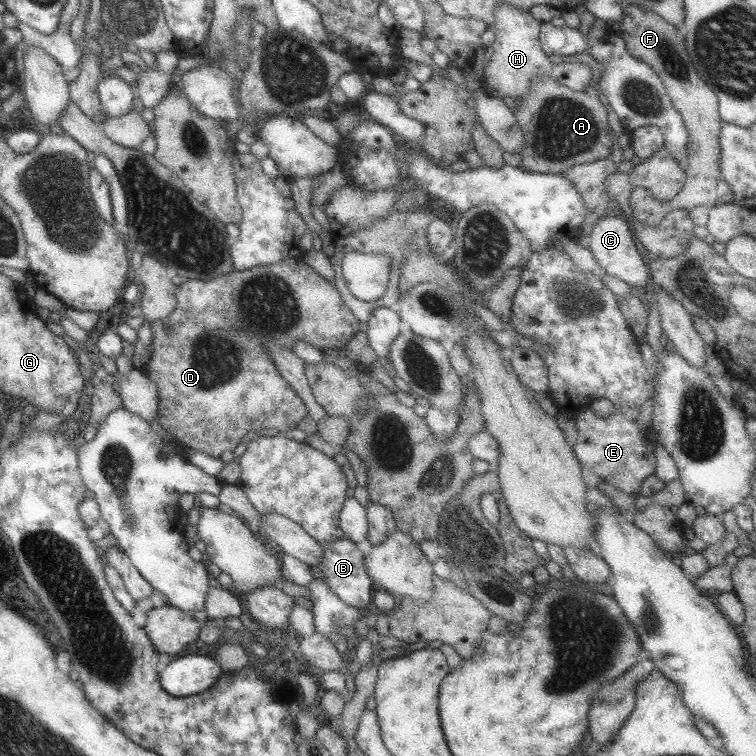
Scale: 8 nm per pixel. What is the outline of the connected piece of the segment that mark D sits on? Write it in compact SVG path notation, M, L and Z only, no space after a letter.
M293 256L275 264L231 270L209 280L184 279L175 287L174 296L176 306L166 322L150 323L151 355L142 371L157 385L157 423L173 436L178 447L199 449L213 458L219 458L224 450L232 451L249 430L284 433L296 428L297 422L308 414L303 401L275 370L265 342L277 342L289 351L297 340L320 351L342 350L364 326L343 304L332 282Z

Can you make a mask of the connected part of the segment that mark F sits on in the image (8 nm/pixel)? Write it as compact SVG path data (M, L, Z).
M634 5L625 6L621 24L617 24L619 37L625 42L628 54L640 62L649 64L655 75L660 79L667 97L670 98L675 110L680 114L687 134L685 182L681 190L669 201L671 208L690 211L696 206L714 207L731 203L733 193L725 179L719 173L720 149L718 144L721 130L718 114L718 100L715 94L705 85L693 69L684 48L683 33L667 25L654 12L639 9Z

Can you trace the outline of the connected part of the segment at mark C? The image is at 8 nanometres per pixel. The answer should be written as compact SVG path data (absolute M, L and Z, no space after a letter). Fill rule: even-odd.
M603 215L593 223L591 230L585 230L588 231L585 245L592 252L594 259L603 268L605 274L619 278L630 287L643 288L646 284L645 280L649 276L649 268L645 268L645 264L635 248L631 227L624 217Z

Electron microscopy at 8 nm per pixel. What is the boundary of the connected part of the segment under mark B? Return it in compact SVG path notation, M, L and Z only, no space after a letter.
M335 539L331 542L321 543L322 554L320 554L319 570L323 574L325 584L329 586L329 590L347 606L353 608L365 608L372 598L373 581L367 575L364 568L364 557L358 550L355 543L349 539Z

